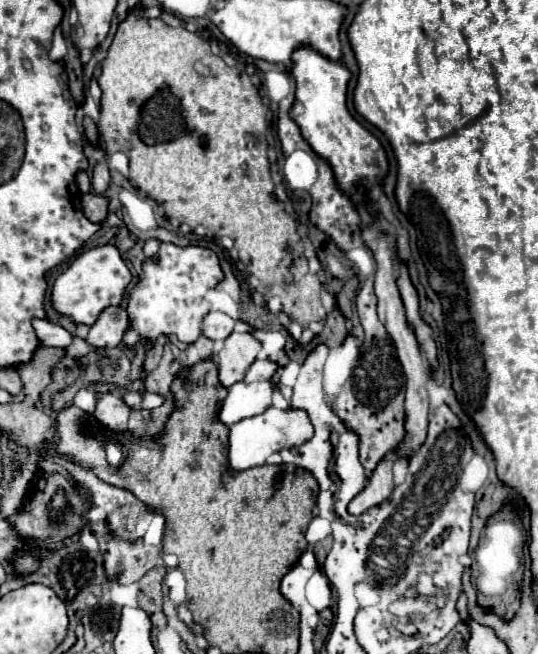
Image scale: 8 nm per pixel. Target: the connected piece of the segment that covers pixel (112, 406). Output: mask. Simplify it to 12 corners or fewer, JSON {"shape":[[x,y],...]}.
{"shape":[[118,392],[96,404],[96,420],[108,430],[128,428],[130,408]]}

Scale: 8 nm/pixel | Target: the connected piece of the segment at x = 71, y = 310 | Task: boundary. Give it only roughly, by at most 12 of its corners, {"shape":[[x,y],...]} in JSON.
{"shape":[[114,244],[80,254],[52,286],[54,310],[94,324],[132,274]]}

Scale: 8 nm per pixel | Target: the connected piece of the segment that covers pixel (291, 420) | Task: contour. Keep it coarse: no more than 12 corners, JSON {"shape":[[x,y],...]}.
{"shape":[[278,410],[230,426],[230,466],[270,454],[314,436],[306,410]]}

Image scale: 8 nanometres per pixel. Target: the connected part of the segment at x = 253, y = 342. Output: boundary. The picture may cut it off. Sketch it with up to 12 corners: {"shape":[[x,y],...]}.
{"shape":[[232,332],[214,356],[226,388],[244,380],[260,352],[250,332]]}

